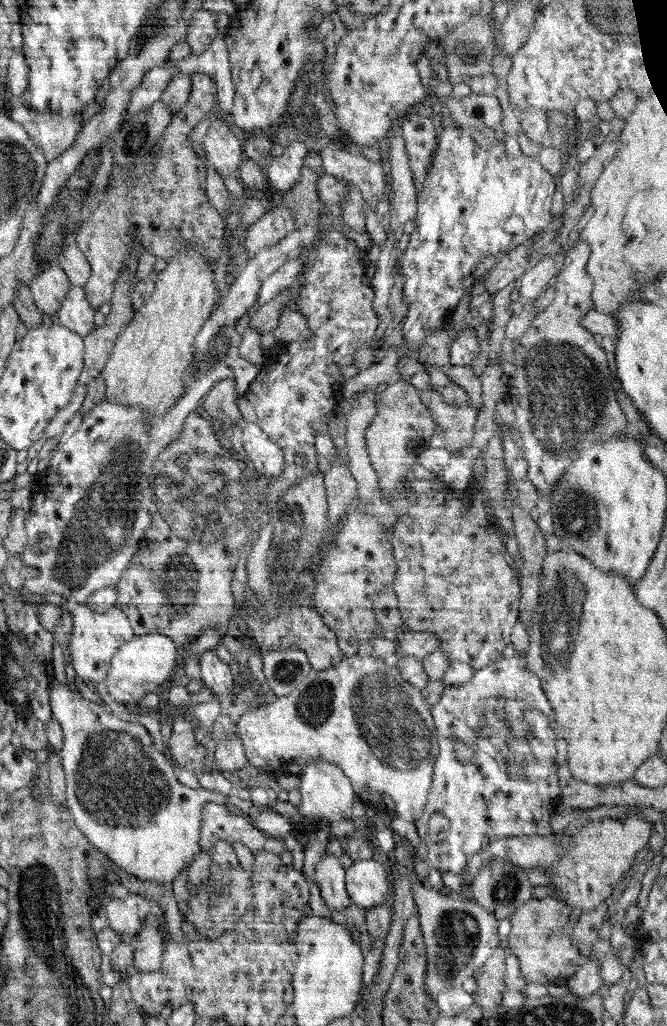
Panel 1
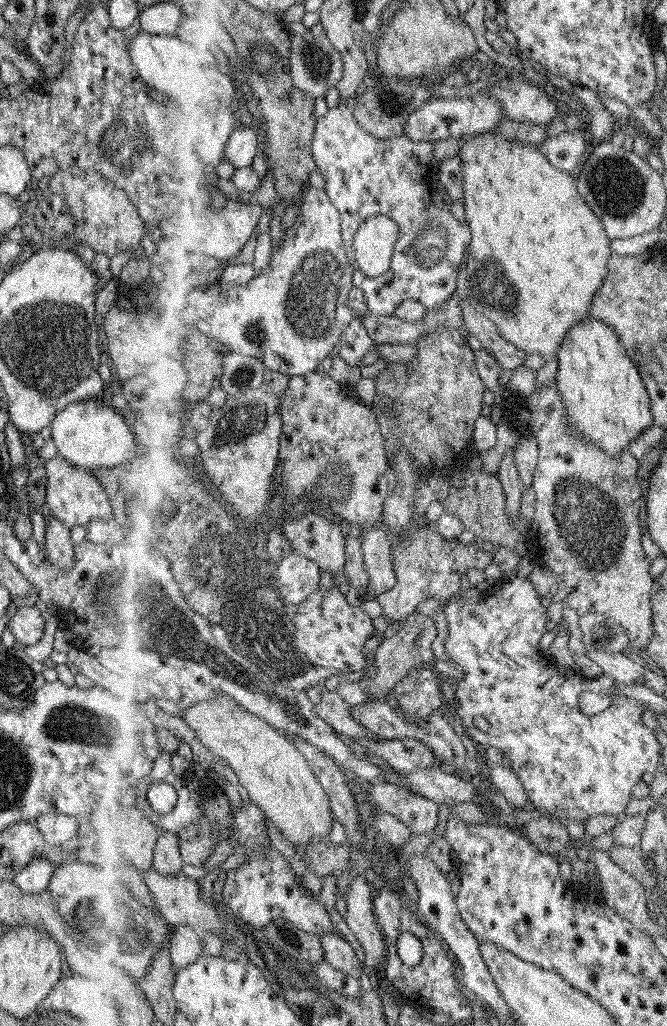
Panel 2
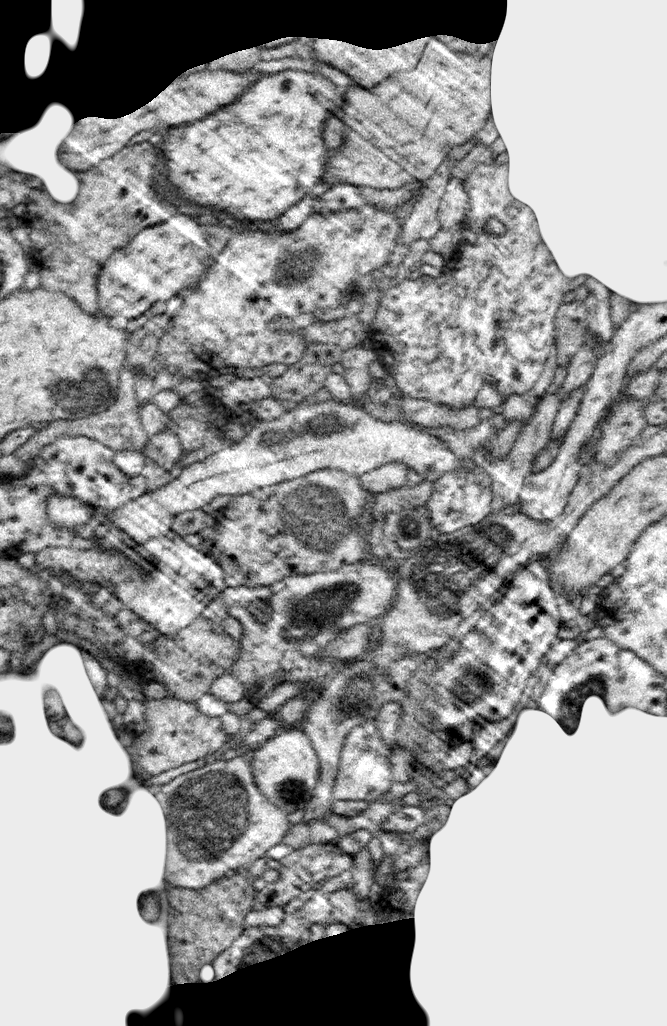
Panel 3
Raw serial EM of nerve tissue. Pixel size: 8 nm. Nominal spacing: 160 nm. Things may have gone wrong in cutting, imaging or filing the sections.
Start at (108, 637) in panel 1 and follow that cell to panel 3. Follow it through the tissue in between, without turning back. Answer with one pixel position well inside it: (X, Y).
(365, 773)

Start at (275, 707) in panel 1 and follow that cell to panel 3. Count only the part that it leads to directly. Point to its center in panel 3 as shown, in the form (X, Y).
(167, 583)

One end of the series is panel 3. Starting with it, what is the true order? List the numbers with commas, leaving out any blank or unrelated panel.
3, 2, 1

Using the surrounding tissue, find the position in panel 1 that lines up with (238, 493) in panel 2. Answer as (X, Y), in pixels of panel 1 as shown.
(246, 557)

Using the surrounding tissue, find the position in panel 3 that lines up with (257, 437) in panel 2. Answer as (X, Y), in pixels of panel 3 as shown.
(277, 600)

